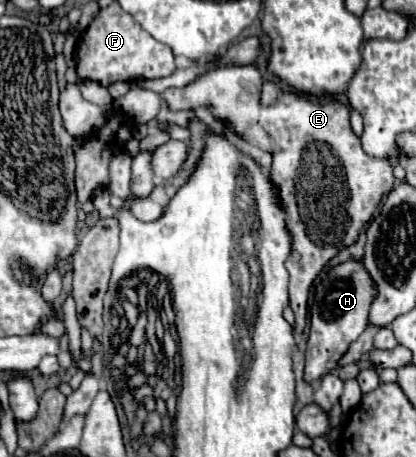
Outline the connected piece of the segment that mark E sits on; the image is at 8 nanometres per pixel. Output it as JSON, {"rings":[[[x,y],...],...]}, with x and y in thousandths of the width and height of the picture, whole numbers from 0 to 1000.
{"rings":[[[572,144],[572,149],[514,149],[514,158],[495,158],[495,166],[486,166],[486,175],[471,175],[466,184],[452,184],[447,193],[428,197],[428,193],[404,193],[394,201],[394,214],[404,219],[409,236],[413,241],[466,241],[471,232],[490,232],[514,258],[524,263],[538,263],[543,276],[553,284],[563,284],[572,298],[582,298],[596,315],[611,315],[630,328],[644,328],[654,333],[659,341],[659,354],[654,354],[654,394],[663,398],[663,407],[673,411],[673,429],[688,446],[688,464],[692,464],[692,499],[702,508],[702,556],[697,565],[688,569],[688,586],[692,586],[692,600],[697,600],[697,674],[707,678],[712,687],[712,709],[707,709],[707,722],[726,722],[731,709],[736,709],[736,674],[740,674],[740,639],[745,639],[745,626],[750,617],[764,608],[764,600],[779,591],[779,582],[817,551],[827,547],[832,538],[851,534],[861,525],[861,512],[865,503],[885,490],[885,481],[894,477],[899,460],[909,455],[918,429],[928,429],[942,407],[947,407],[947,381],[942,381],[942,359],[933,350],[913,350],[913,346],[899,346],[899,341],[885,341],[870,319],[865,319],[865,302],[846,289],[846,276],[841,276],[841,241],[837,232],[827,232],[822,223],[813,223],[808,214],[755,214],[755,210],[740,210],[740,206],[707,206],[707,201],[683,201],[668,210],[668,219],[649,232],[630,232],[625,228],[625,201],[630,201],[630,184],[635,184],[635,171],[630,171],[630,158],[615,149],[615,144]]]}

